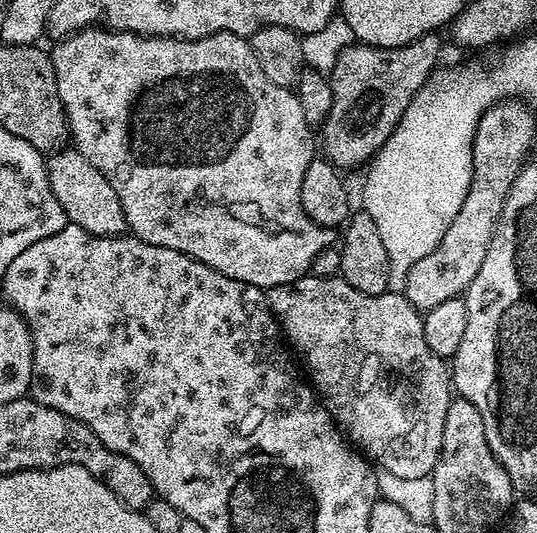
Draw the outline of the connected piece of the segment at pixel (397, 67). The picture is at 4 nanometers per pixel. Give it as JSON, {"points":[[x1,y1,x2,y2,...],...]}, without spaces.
{"points":[[430,34,419,38,414,44,405,44,401,48,372,48,369,44,354,42,349,47,342,49,331,71,331,83,333,86,333,101,331,102,331,110,327,114,325,123,319,128,319,144,325,147,323,152,324,159,328,160,330,164,336,166,339,170,346,170,345,168,357,168,368,165,372,161,376,152,381,149,387,142,387,138,397,128,397,124,403,118,403,114,407,110,407,106,411,106,411,98,415,98,415,94,419,89,429,81,429,77,433,75,435,69,438,67,437,59,441,56,441,40,440,35]]}

